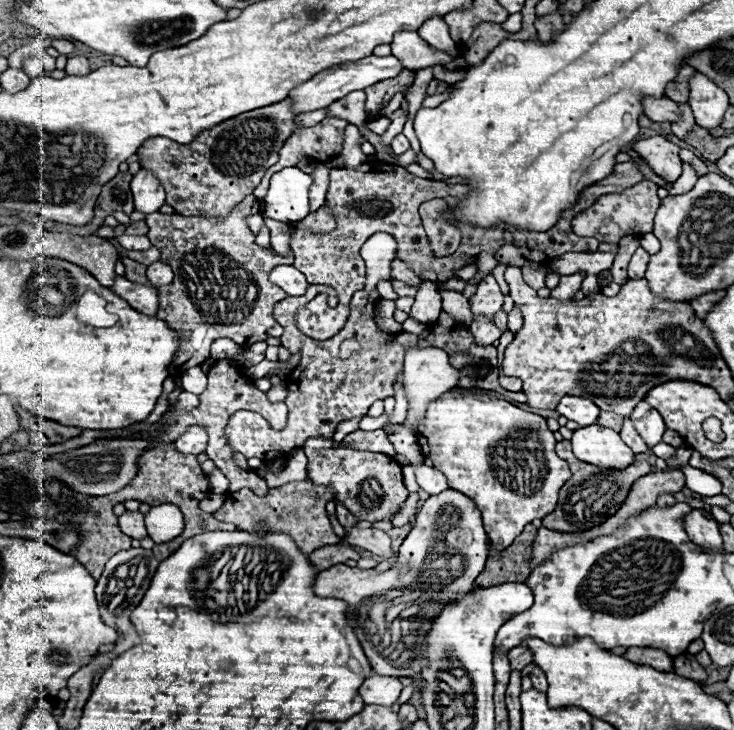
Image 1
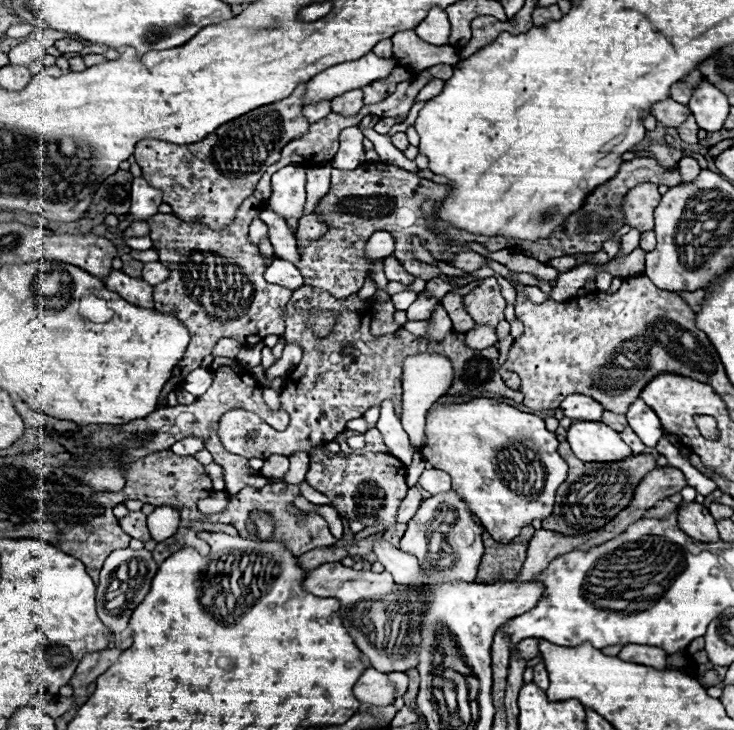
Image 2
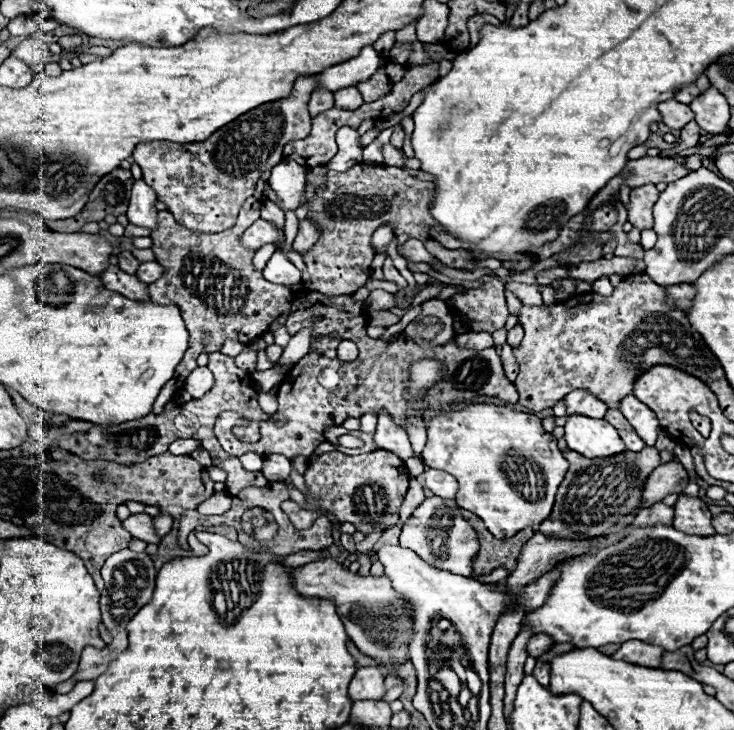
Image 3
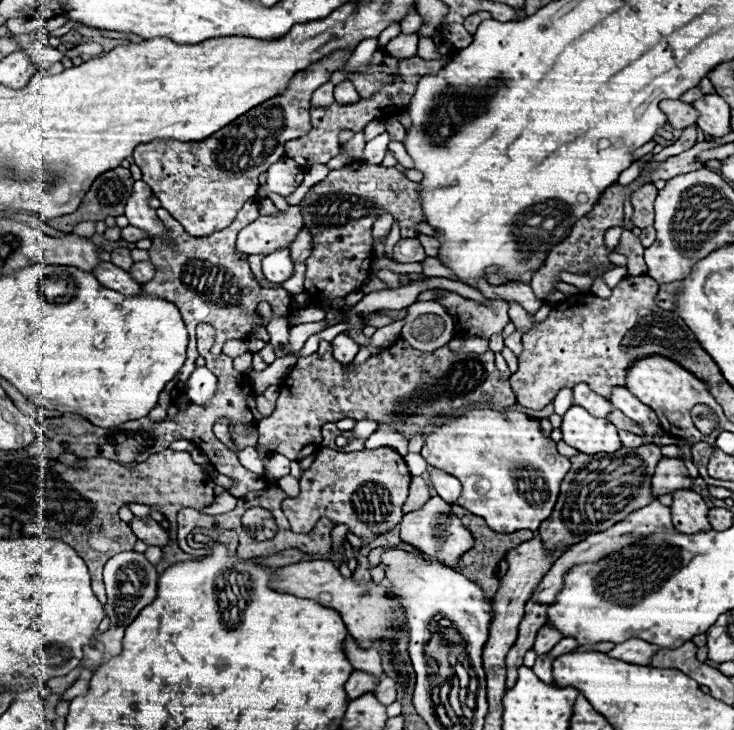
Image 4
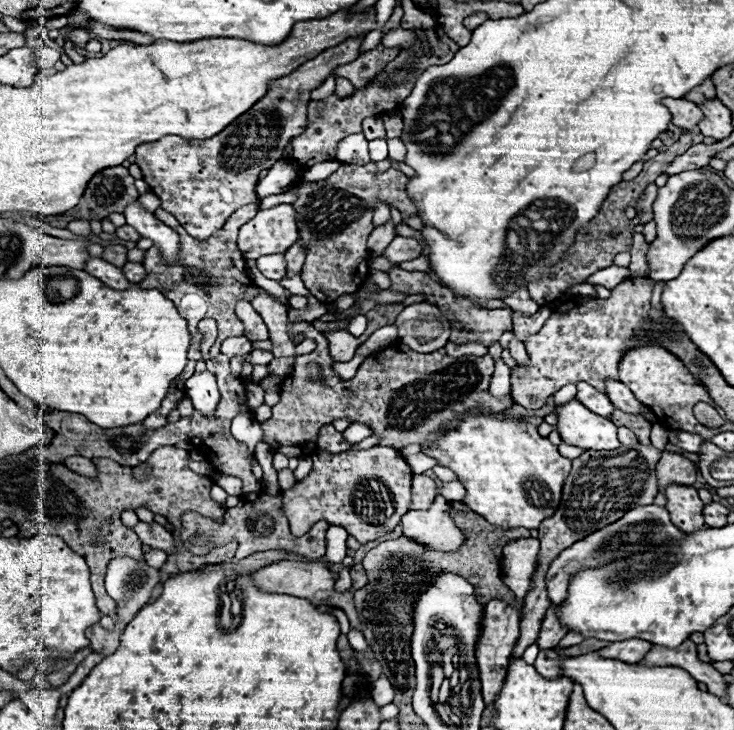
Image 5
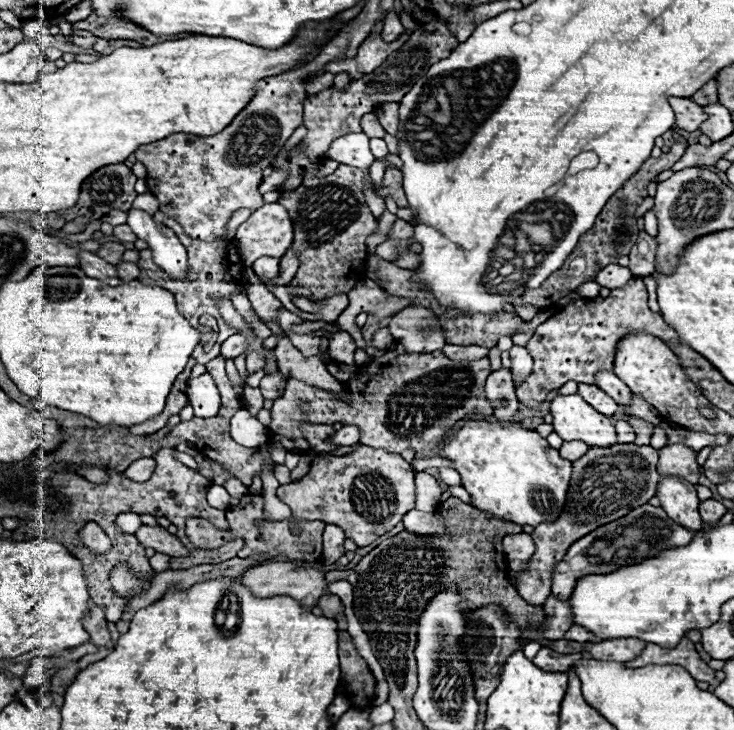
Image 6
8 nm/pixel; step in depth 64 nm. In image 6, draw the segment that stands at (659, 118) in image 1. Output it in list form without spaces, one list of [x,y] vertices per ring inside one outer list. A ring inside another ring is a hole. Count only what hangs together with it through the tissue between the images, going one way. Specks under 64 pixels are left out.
[[[670,98],[668,102],[676,114],[676,126],[686,132],[698,130],[700,124],[706,120],[704,108],[692,102],[690,98]]]

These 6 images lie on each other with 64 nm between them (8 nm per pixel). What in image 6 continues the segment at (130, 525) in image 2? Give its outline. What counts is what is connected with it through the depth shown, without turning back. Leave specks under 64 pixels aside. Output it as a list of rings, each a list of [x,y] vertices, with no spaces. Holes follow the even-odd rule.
[[[142,526],[138,532],[136,532],[136,538],[138,542],[144,546],[144,548],[154,548],[156,552],[162,552],[162,554],[168,554],[168,556],[188,556],[188,548],[174,536],[170,534],[168,530],[164,528],[150,528],[150,526]]]

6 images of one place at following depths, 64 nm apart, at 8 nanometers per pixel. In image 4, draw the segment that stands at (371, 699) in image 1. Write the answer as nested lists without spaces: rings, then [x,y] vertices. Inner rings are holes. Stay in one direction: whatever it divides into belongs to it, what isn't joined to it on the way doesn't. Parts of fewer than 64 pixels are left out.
[[[354,670],[350,674],[350,678],[348,678],[348,682],[344,684],[346,694],[348,694],[350,700],[360,698],[360,696],[364,696],[368,692],[374,692],[376,686],[378,686],[378,680],[372,678],[370,674],[366,674],[366,672],[360,672],[360,670]]]

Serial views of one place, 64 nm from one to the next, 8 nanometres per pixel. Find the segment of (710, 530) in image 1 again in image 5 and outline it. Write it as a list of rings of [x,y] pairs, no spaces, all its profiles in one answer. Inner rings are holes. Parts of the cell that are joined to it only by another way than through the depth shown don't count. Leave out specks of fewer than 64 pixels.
[[[670,484],[662,490],[666,496],[666,510],[670,512],[672,522],[686,534],[706,530],[702,518],[702,506],[704,502],[698,498],[698,492],[694,486],[680,486]]]

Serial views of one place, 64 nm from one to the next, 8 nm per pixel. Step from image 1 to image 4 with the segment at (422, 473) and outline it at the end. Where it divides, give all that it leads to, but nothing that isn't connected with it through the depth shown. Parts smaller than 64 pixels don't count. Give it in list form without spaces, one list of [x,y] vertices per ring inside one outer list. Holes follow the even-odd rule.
[[[434,470],[429,473],[429,480],[431,485],[435,485],[433,488],[438,492],[438,496],[444,498],[446,502],[454,504],[460,498],[462,484],[454,476],[444,474],[442,470]]]

